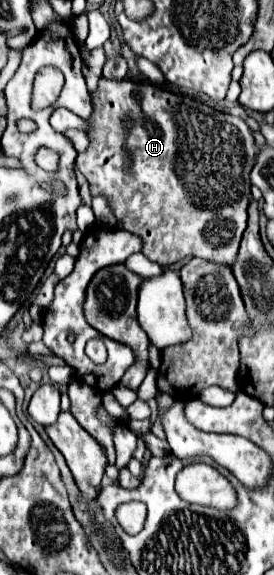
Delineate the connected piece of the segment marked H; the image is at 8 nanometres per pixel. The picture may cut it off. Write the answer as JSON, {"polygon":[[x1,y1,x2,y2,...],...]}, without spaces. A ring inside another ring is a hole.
{"polygon":[[100,79,96,93,92,95,92,105,94,111,92,115,86,119,88,123,88,139,90,145,84,153,78,153,78,169,84,173,84,177,90,183,90,193,92,195,102,195,108,199,110,209,114,211,116,219,122,223,122,227,138,237,142,237,144,241,144,249,142,253,158,263,158,265,172,265,180,259,186,257,202,257,208,259,212,263,224,263,228,267,234,265,234,259,238,255,238,245,240,245,240,237,246,229,246,209,248,209,248,201,250,201,250,171,254,167,254,159,256,159,256,145,254,145,254,135,250,131,250,127,246,125,246,121,242,121,240,117,232,117,226,113,220,113,200,101,194,101,190,97,166,91,162,87,154,87,146,81,110,81,110,79]]}

